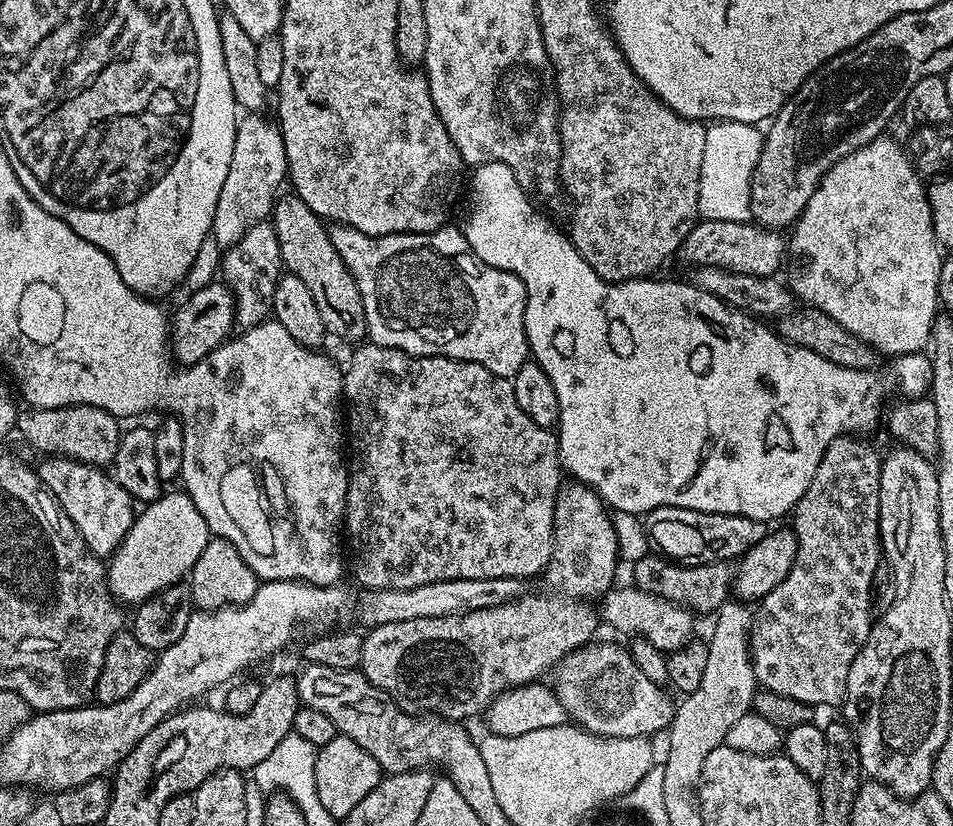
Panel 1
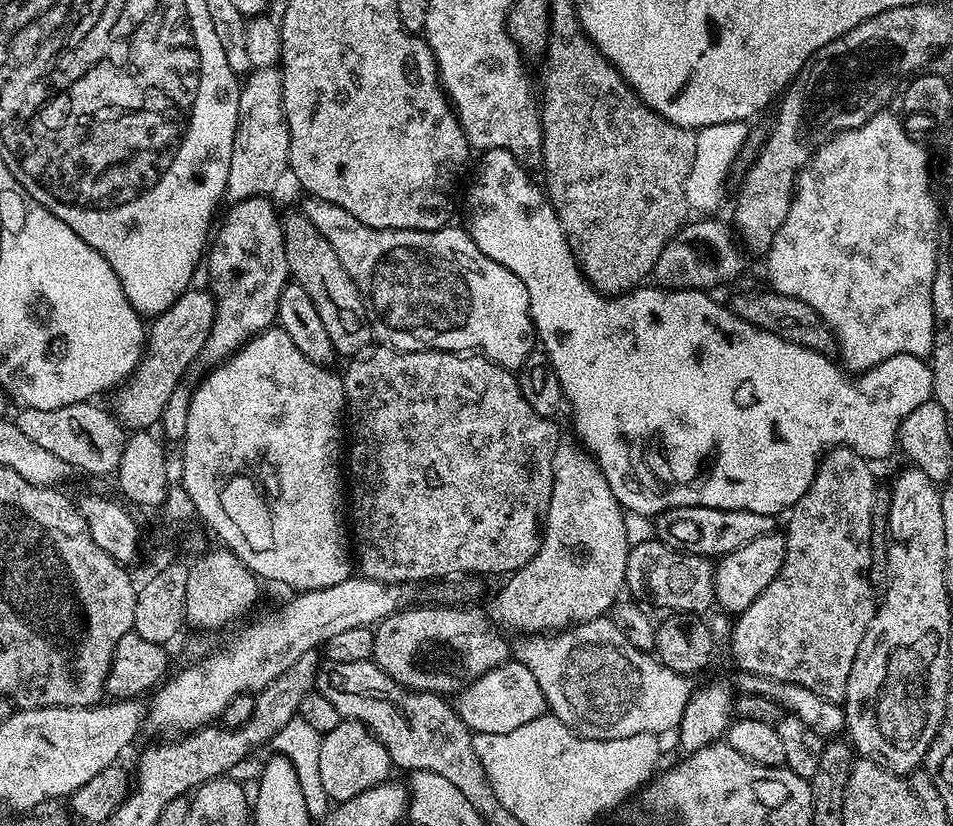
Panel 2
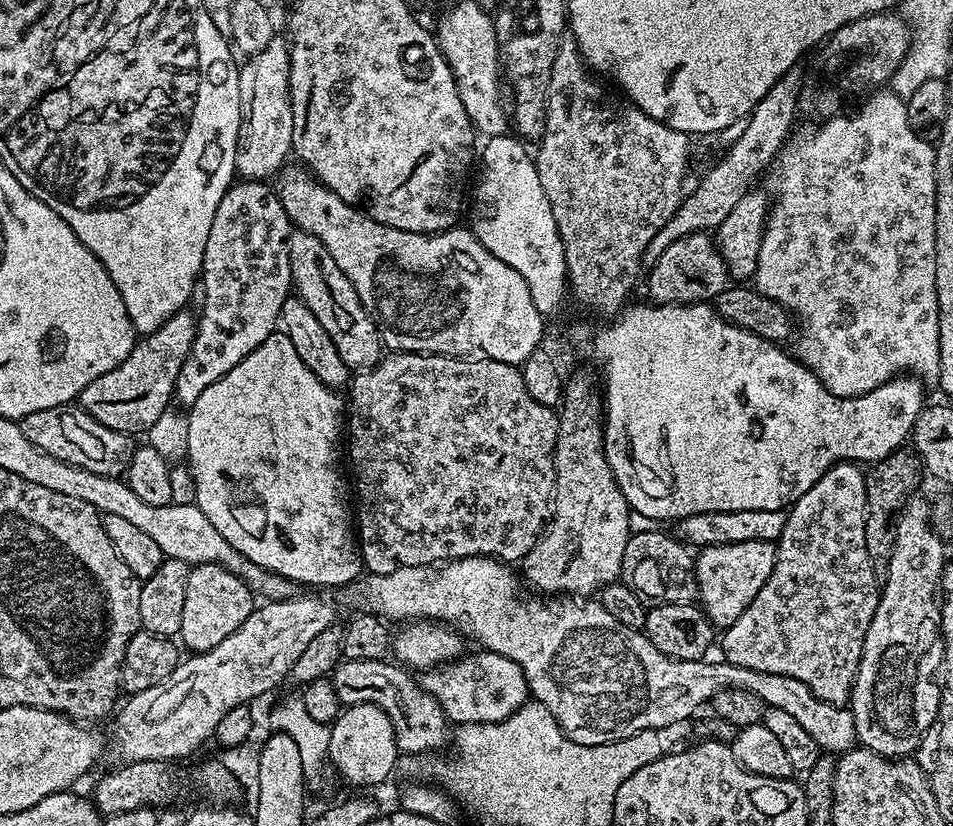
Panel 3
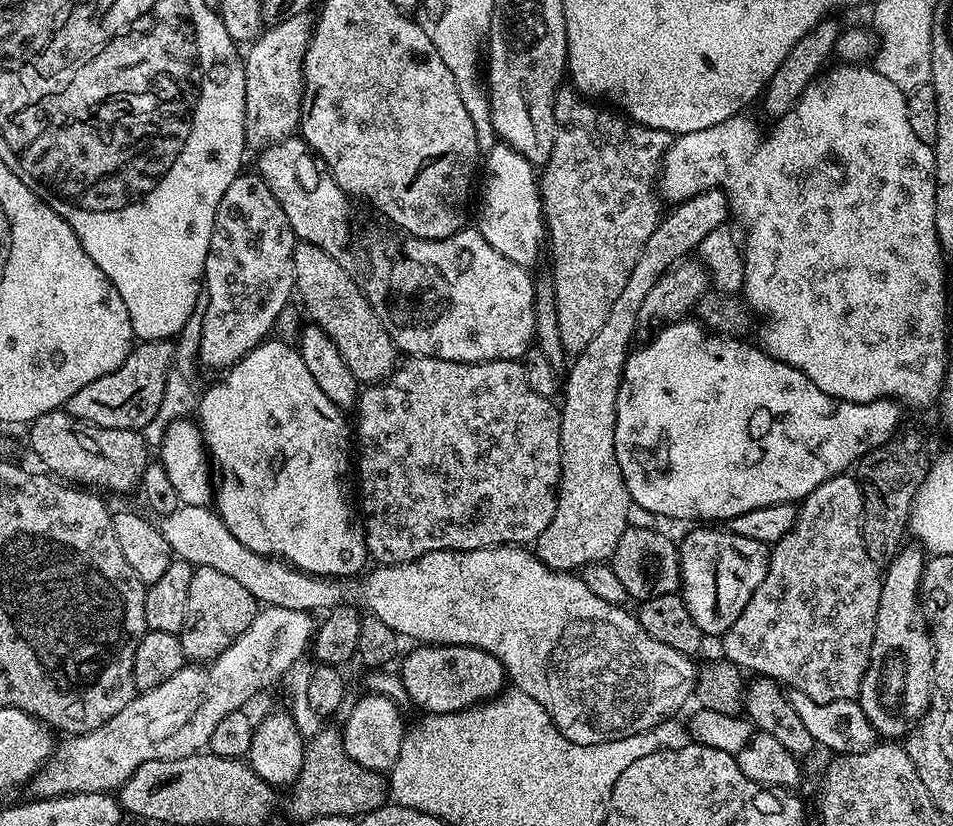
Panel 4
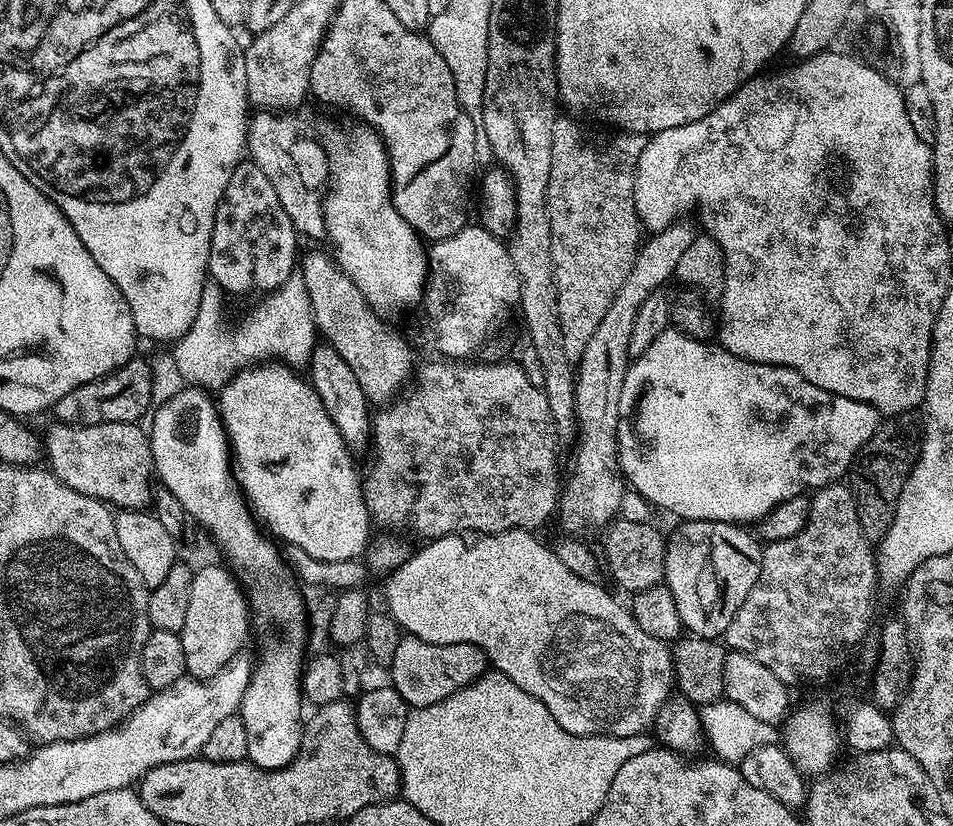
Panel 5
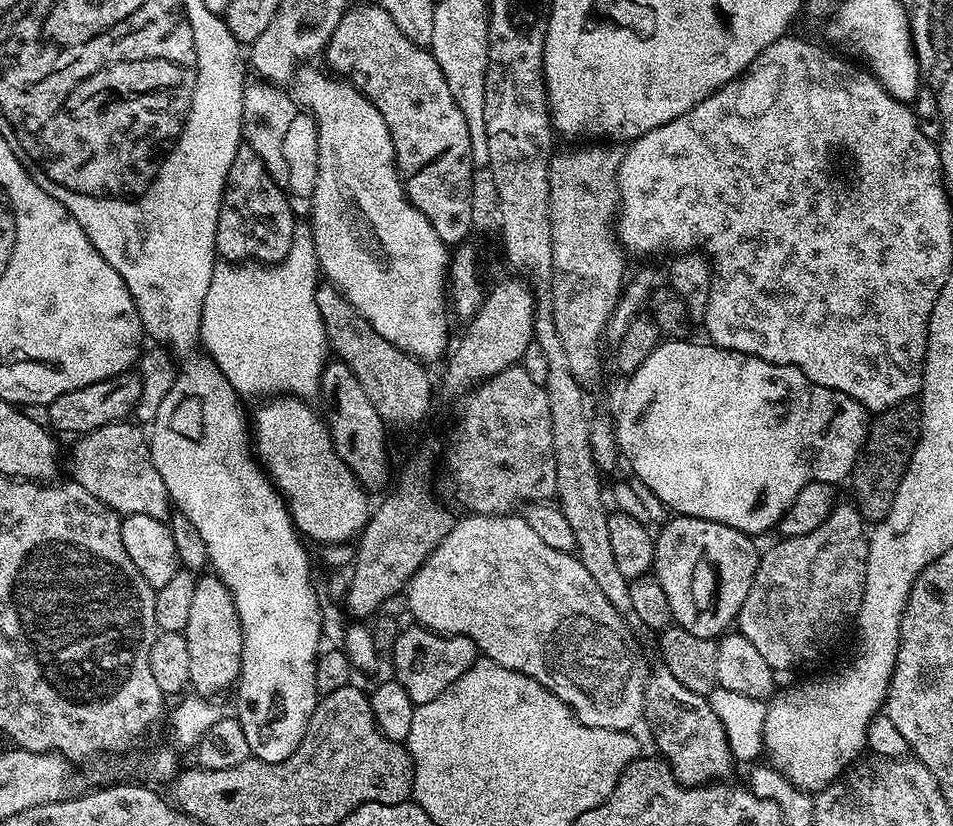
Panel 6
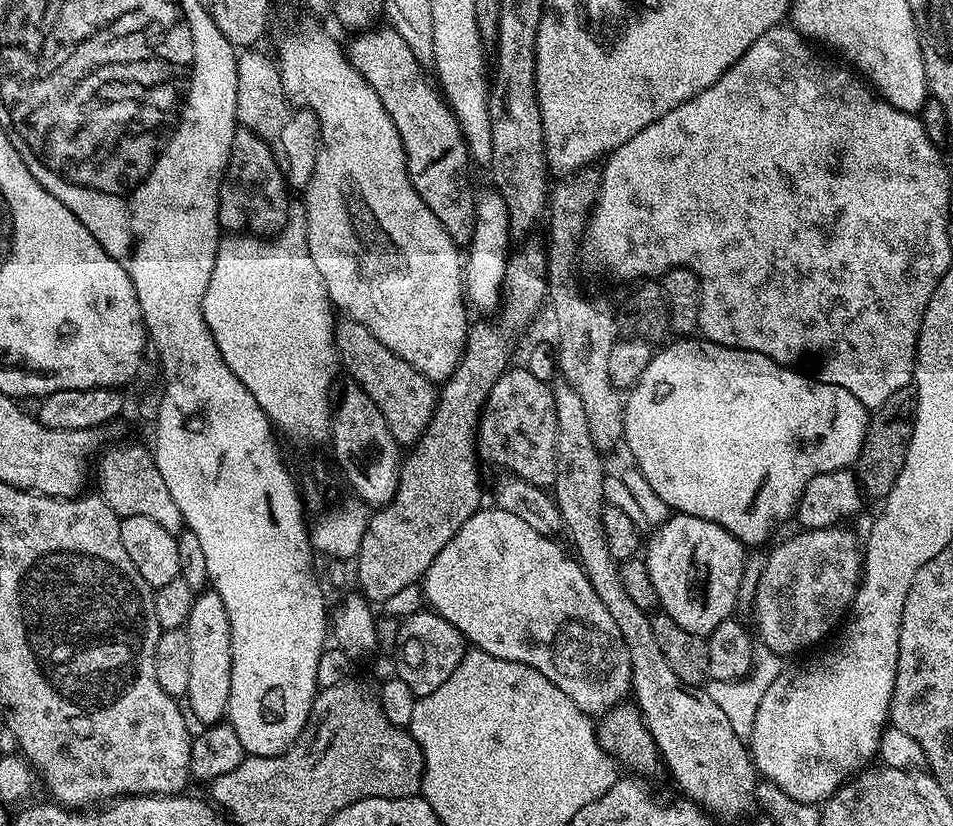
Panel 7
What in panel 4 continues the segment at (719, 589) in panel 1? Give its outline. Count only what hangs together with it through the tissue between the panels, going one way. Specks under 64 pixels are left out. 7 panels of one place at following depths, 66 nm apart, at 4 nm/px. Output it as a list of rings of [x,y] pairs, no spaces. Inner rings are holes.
[[[630,526],[618,538],[618,546],[610,561],[618,582],[626,586],[629,597],[639,602],[658,598],[658,594],[680,592],[680,550],[677,541],[671,540],[656,528],[636,528]]]

